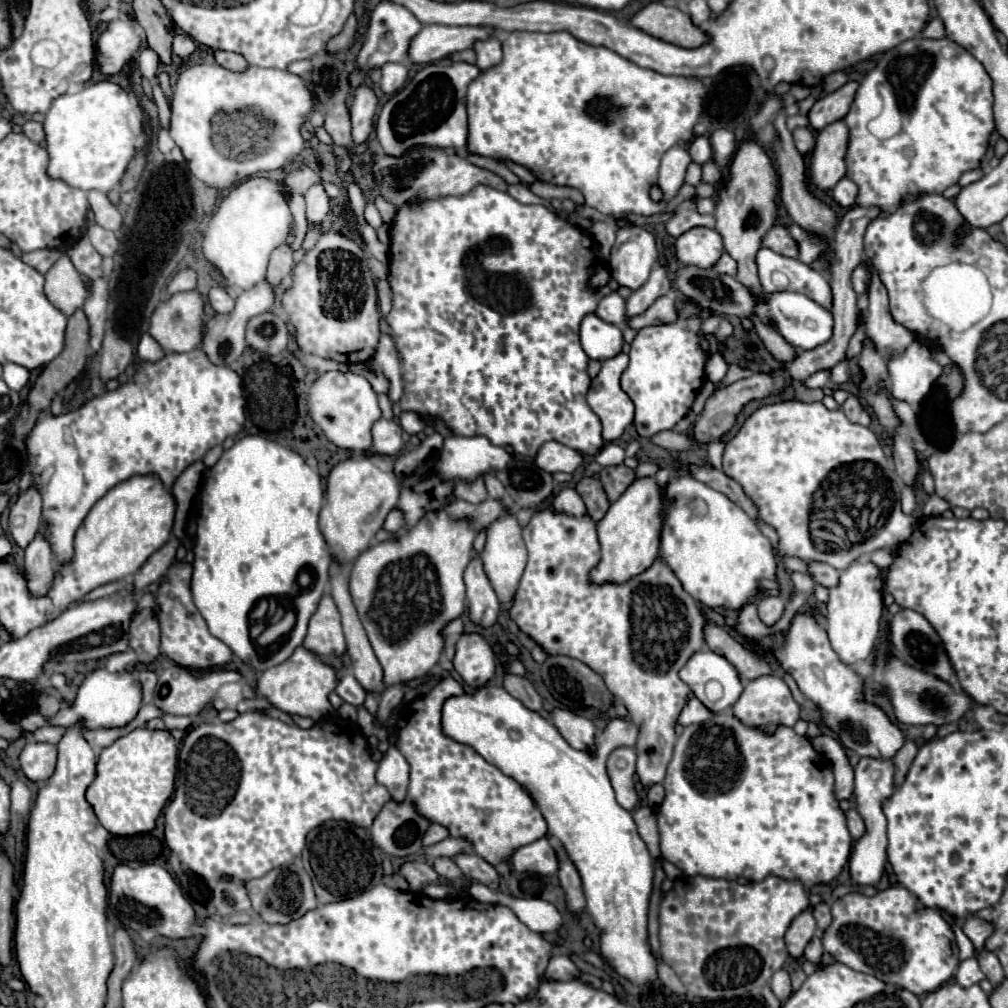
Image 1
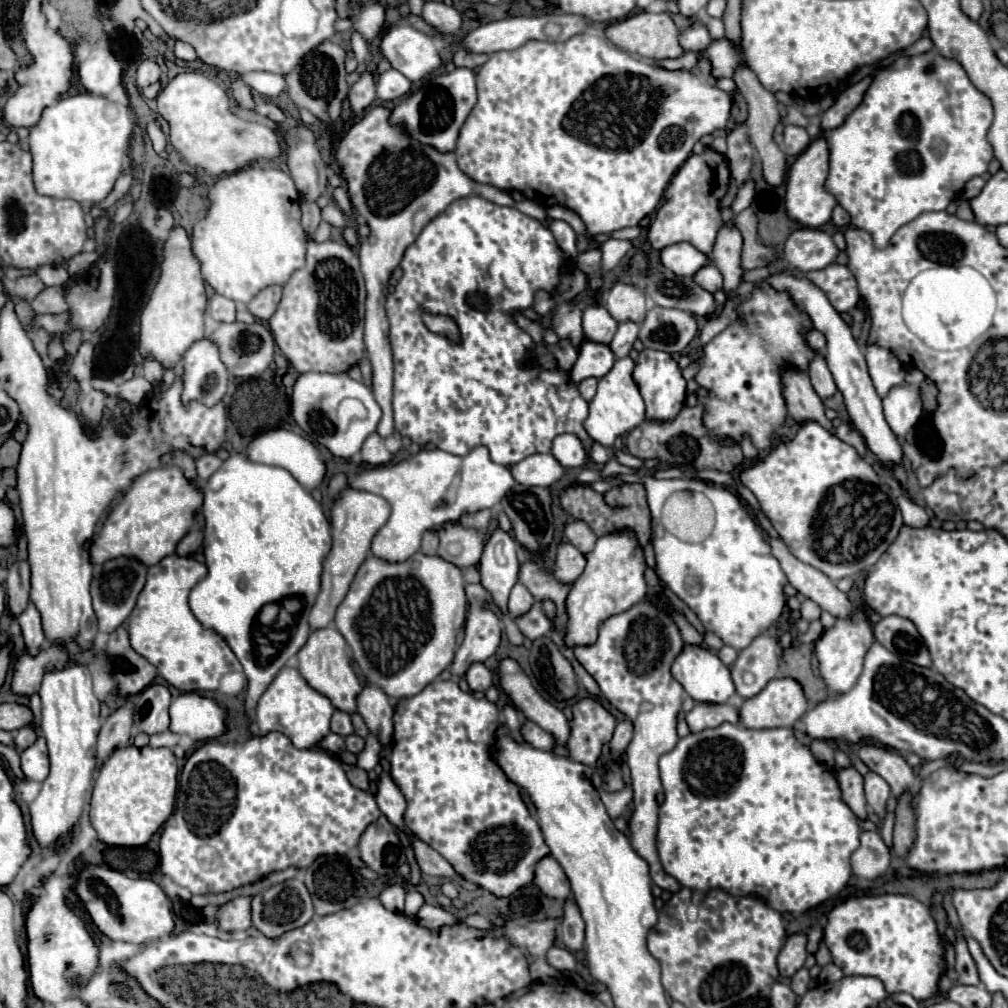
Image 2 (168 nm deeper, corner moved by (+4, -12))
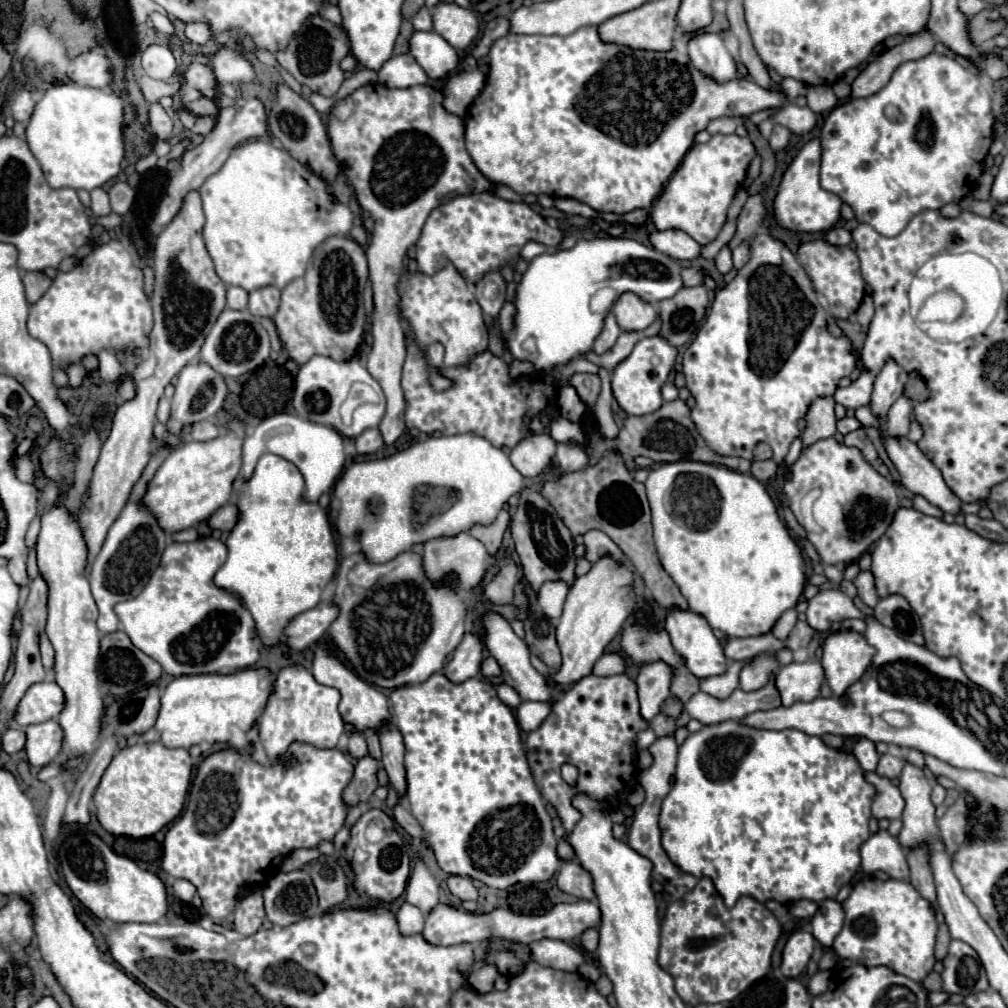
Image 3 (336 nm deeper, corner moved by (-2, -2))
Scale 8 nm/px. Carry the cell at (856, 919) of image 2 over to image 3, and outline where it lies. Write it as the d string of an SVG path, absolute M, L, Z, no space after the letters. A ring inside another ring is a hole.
M864 879L854 885L850 897L842 903L844 907L844 927L834 939L834 951L842 959L850 959L852 963L866 965L866 967L876 967L884 965L892 969L898 975L904 975L912 981L922 983L924 977L928 977L934 969L936 957L934 957L934 947L936 947L936 933L938 933L938 921L934 917L932 903L924 899L910 883L906 881L896 881L896 879Z

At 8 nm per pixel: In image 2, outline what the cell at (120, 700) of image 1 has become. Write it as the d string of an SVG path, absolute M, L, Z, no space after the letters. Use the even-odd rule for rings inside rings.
M22 727L18 733L16 733L16 737L14 737L14 747L16 747L16 751L20 753L20 751L24 751L26 747L30 747L34 741L36 741L36 729L34 727Z

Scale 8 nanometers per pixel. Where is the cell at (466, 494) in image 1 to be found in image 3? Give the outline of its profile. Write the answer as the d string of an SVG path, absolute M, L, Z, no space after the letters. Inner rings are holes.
M500 511L498 517L490 525L474 525L470 529L470 533L472 533L472 537L480 539L486 545L490 555L494 555L502 545L502 535L504 535L504 531L508 527L508 521L510 521L508 511Z

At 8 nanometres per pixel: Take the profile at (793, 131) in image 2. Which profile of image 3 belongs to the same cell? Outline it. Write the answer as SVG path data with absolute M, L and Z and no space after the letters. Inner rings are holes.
M788 103L774 115L776 123L788 127L796 135L806 135L816 127L816 113L810 107L798 107L794 103Z

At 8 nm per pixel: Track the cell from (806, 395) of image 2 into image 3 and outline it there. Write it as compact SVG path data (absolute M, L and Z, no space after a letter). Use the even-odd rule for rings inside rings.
M816 397L806 411L806 429L802 433L804 447L812 441L832 437L836 433L836 415L834 415L834 397Z

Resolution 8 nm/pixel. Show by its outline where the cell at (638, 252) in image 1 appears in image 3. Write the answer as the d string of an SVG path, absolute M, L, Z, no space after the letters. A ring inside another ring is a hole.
M622 293L612 307L612 313L622 331L644 331L656 321L656 309L652 303L640 299L636 293Z

